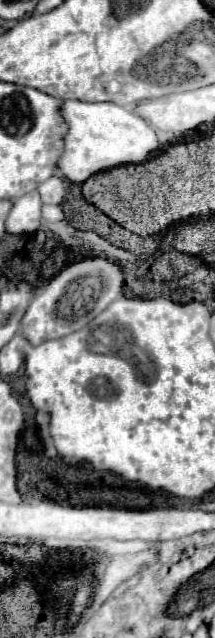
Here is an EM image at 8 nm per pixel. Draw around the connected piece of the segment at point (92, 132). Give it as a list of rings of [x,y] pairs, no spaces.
[[[66,100],[64,118],[70,130],[66,136],[64,154],[58,162],[58,168],[72,182],[84,182],[96,172],[102,172],[106,168],[122,164],[142,164],[150,156],[150,152],[162,146],[158,142],[154,128],[146,124],[146,120],[112,102]]]

